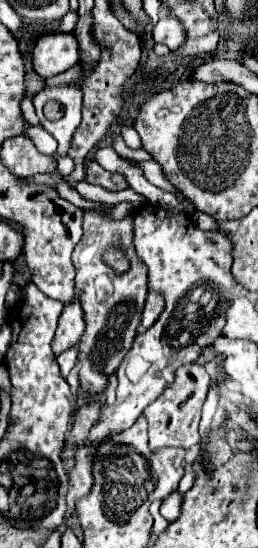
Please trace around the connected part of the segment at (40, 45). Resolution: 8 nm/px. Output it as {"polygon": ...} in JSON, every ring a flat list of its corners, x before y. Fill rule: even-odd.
{"polygon":[[49,34,41,36,31,52,33,70,41,78,57,76,79,60,79,44,75,44,75,36,71,34]]}

